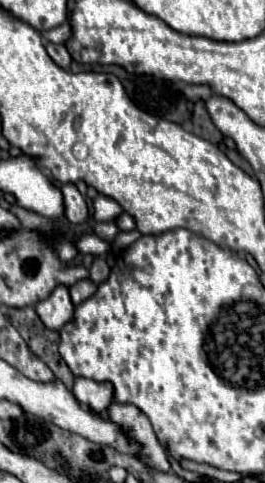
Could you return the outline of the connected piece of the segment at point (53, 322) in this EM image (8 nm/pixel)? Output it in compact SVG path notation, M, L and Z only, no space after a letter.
M58 284L58 288L54 288L46 300L36 302L34 310L50 330L60 330L74 316L74 304L70 300L68 288Z

